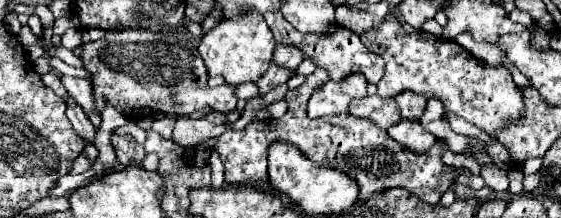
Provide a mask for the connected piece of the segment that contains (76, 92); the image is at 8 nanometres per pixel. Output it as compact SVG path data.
M62 75L62 83L66 87L66 91L70 93L70 97L82 105L82 109L88 113L88 119L98 127L100 125L100 113L96 113L96 99L92 97L92 81L86 79L76 79L76 77L66 77Z

